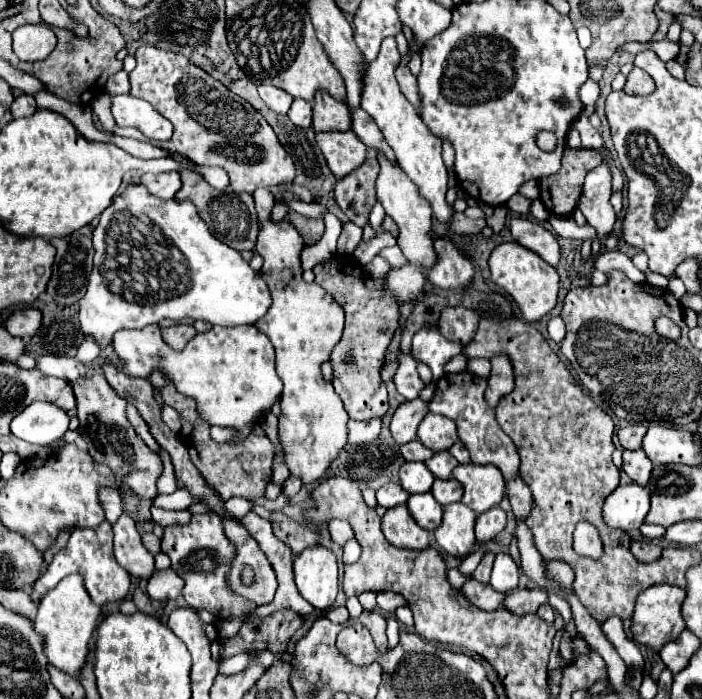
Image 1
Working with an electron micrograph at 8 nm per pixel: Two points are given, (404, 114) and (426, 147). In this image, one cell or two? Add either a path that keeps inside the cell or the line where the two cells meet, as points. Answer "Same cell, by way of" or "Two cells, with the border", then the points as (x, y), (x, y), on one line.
Same cell, by way of (411, 132)

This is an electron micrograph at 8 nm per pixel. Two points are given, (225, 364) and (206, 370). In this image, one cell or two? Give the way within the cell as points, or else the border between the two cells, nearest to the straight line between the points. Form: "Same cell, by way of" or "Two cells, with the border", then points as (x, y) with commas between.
Same cell, by way of (215, 371)

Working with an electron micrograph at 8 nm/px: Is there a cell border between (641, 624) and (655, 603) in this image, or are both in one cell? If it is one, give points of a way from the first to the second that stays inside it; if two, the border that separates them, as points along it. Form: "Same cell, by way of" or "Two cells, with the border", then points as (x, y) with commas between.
Same cell, by way of (650, 614)

